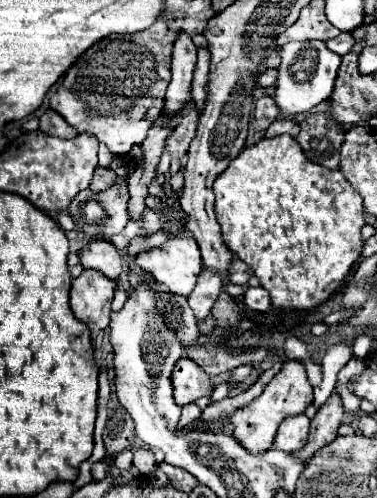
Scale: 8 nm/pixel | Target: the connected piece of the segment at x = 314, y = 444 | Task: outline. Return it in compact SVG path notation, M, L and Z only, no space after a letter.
M333 391L333 395L317 409L313 421L311 421L311 433L309 433L309 443L307 447L303 447L303 451L295 453L295 455L303 455L303 459L311 459L311 455L323 447L323 443L329 443L335 435L337 435L337 427L341 425L345 415L341 397L337 391Z

